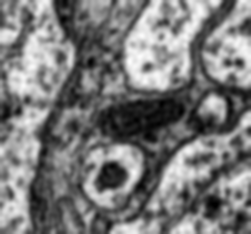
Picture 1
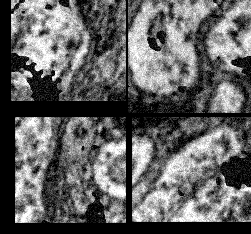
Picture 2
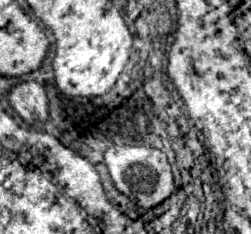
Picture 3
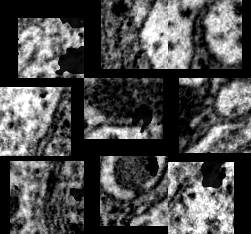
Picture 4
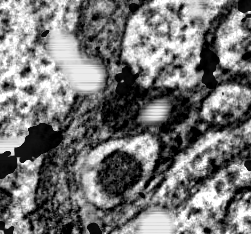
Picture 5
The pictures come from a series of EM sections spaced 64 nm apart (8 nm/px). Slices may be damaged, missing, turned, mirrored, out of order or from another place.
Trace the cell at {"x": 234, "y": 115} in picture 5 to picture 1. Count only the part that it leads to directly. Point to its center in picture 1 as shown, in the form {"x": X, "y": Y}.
{"x": 213, "y": 110}

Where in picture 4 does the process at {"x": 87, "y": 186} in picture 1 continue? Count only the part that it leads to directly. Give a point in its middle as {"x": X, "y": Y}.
{"x": 131, "y": 167}

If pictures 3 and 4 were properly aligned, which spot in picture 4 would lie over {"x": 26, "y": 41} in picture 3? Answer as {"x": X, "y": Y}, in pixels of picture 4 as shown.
{"x": 222, "y": 22}

